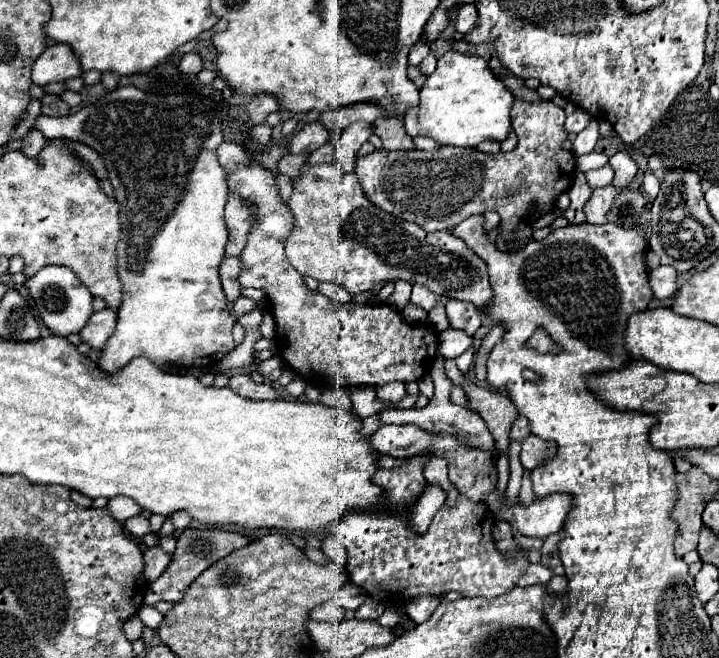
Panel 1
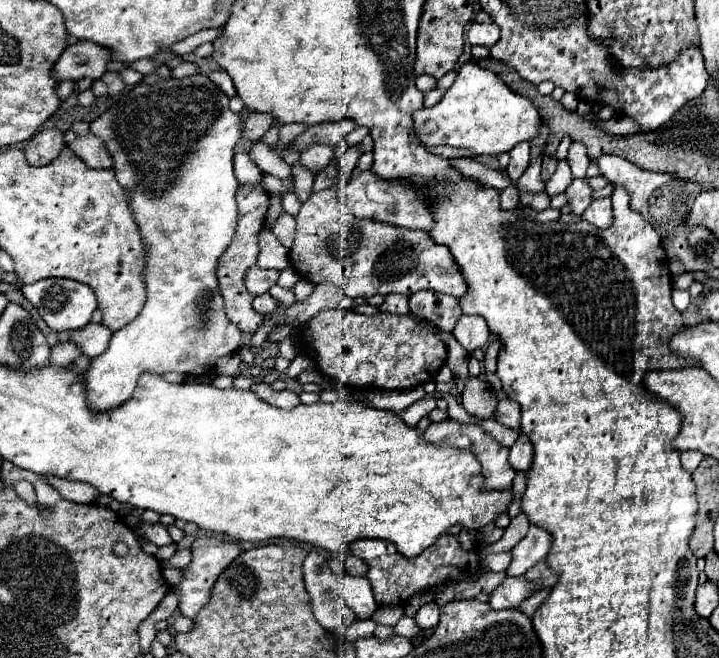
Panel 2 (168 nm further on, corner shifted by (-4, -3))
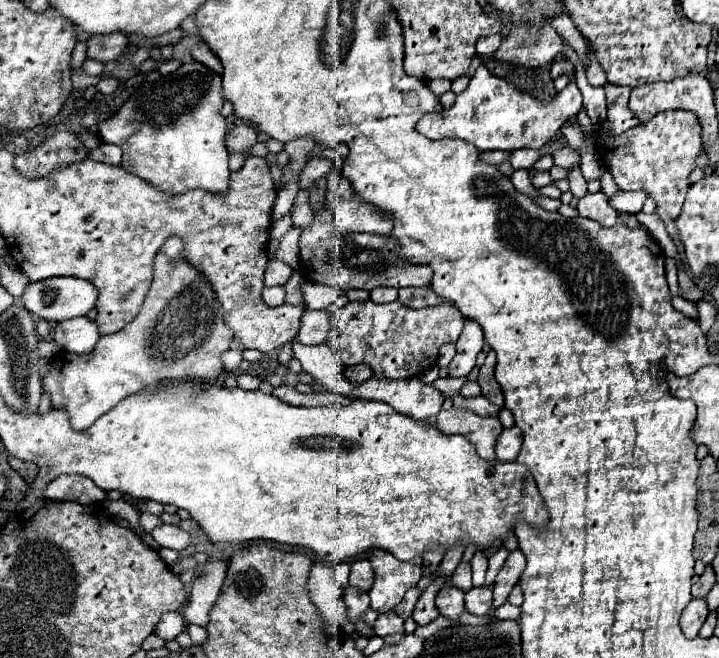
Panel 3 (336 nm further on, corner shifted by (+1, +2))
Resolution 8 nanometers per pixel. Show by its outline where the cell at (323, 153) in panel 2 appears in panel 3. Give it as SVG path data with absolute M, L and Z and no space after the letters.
M311 158L307 162L307 166L303 168L301 176L299 176L299 188L303 190L309 190L313 186L315 180L327 176L327 172L331 170L331 162L325 160L325 158Z

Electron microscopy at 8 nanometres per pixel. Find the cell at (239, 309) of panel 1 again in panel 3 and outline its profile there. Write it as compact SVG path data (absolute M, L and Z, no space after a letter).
M275 286L275 288L265 288L263 290L263 300L267 306L279 306L285 304L285 288Z

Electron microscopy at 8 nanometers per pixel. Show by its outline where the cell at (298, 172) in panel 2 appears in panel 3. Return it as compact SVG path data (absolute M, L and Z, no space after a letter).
M299 190L297 198L293 202L293 208L291 208L291 218L293 218L293 226L297 226L301 230L313 222L313 210L309 206L309 198L307 198L305 190Z

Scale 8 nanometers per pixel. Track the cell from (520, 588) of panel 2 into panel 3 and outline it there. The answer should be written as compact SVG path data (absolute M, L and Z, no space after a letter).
M491 586L471 588L469 592L465 592L465 608L475 616L485 616L491 610L491 598L493 598Z

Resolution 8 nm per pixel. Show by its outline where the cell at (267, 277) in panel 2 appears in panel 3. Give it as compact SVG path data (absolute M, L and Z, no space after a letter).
M269 260L269 266L265 270L265 286L283 286L293 274L293 268L279 260Z

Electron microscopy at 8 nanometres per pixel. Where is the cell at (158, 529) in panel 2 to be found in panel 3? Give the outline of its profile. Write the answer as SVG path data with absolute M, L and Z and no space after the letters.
M161 524L151 532L151 536L155 538L155 542L159 546L165 546L171 550L185 550L189 546L189 534L185 530L181 530L179 526Z

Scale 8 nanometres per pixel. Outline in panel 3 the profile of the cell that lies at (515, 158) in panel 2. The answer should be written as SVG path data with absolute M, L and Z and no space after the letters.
M515 170L515 174L511 176L511 182L513 182L513 186L515 186L519 192L523 192L523 194L527 194L527 196L531 196L531 198L539 196L539 190L531 184L531 178L529 178L529 172L527 172L527 170Z

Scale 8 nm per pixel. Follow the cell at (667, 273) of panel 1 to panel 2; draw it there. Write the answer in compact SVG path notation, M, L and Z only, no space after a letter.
M672 287L672 303L678 311L684 311L688 305L690 305L690 293L686 289L678 289L678 287Z

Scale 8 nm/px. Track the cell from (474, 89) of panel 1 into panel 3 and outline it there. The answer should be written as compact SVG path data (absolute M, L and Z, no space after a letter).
M479 66L475 76L469 82L469 88L457 96L451 108L441 112L425 114L417 124L417 132L427 138L459 138L465 140L479 150L519 150L519 148L543 148L559 128L581 110L583 100L575 82L571 82L565 90L557 93L551 102L539 102L529 92L517 88L513 82L507 82L495 74L487 66Z

